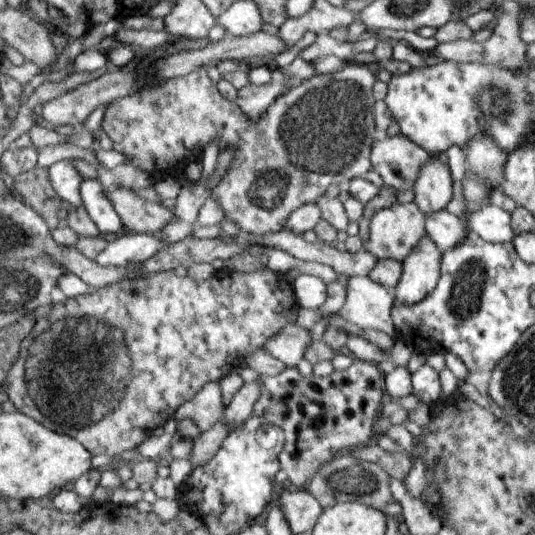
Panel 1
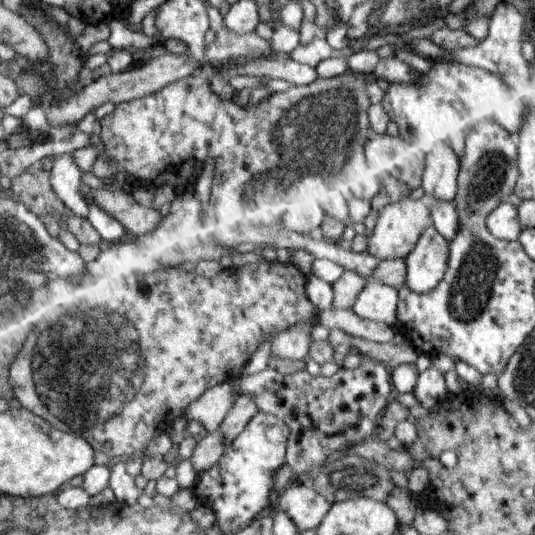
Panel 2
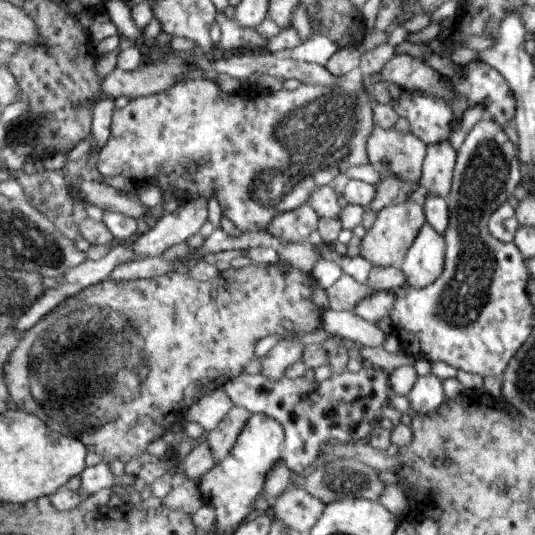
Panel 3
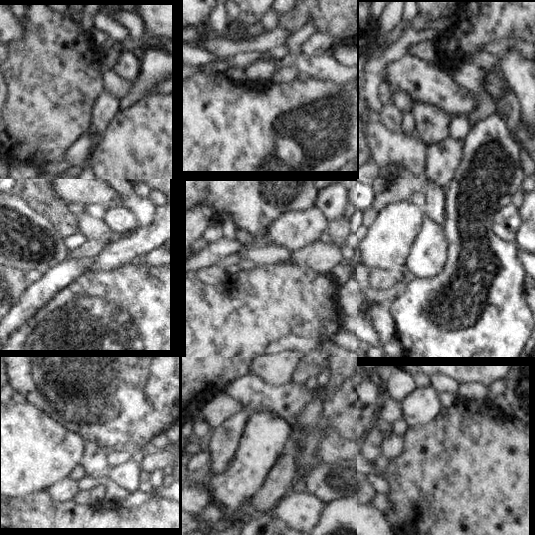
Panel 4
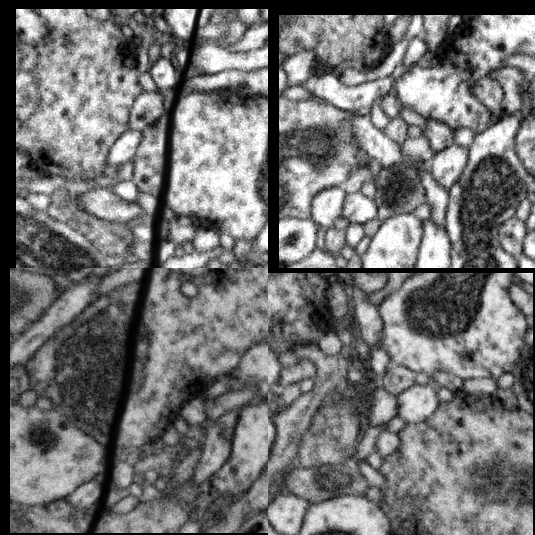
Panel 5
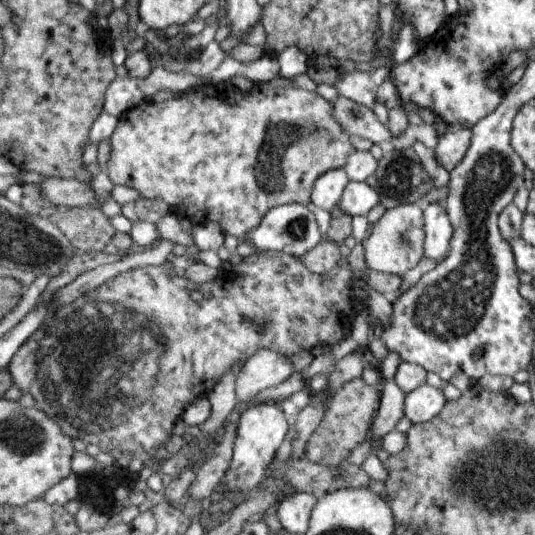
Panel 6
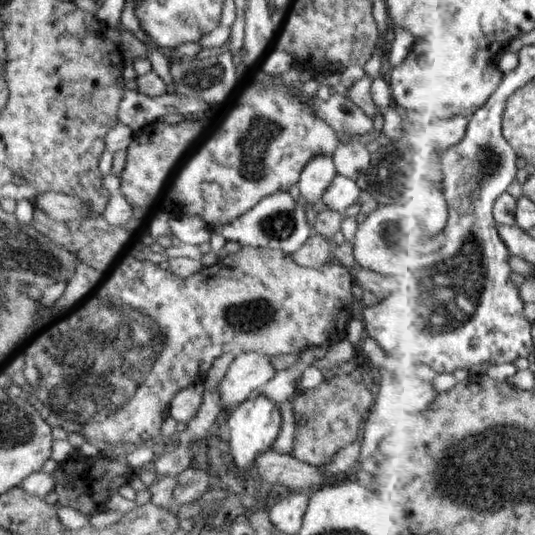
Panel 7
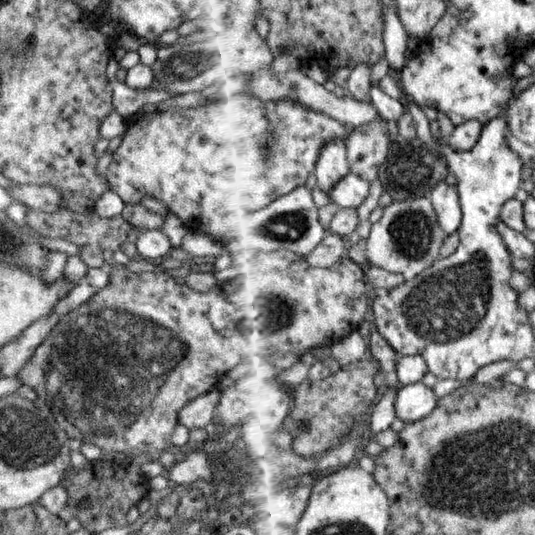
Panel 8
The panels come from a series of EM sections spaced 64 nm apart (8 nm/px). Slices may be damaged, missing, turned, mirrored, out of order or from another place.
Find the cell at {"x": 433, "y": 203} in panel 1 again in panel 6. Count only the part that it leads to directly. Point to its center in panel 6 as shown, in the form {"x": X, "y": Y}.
{"x": 452, "y": 148}

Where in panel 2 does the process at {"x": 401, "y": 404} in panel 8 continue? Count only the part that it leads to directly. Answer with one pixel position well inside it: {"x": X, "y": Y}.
{"x": 431, "y": 389}

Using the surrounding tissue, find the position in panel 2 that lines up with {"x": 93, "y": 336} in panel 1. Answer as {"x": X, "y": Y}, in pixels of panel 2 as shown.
{"x": 98, "y": 333}

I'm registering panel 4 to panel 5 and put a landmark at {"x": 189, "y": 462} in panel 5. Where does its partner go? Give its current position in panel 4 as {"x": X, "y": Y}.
{"x": 197, "y": 468}

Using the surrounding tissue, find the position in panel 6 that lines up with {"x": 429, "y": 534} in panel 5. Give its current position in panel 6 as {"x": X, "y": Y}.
{"x": 436, "y": 530}

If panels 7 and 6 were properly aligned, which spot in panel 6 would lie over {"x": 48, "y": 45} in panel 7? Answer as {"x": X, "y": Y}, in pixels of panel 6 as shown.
{"x": 42, "y": 34}

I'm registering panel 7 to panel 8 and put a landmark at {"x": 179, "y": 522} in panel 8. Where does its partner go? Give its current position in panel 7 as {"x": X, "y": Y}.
{"x": 170, "y": 514}

